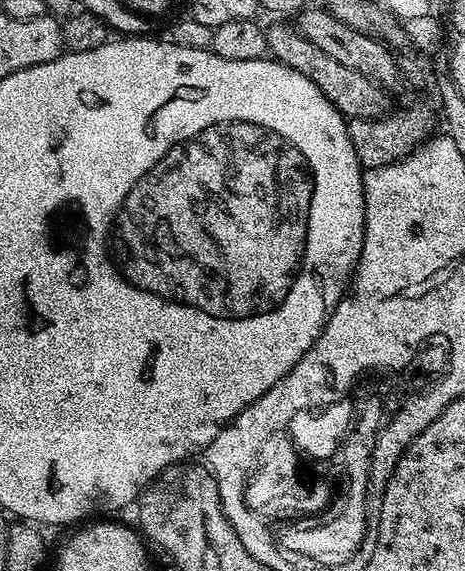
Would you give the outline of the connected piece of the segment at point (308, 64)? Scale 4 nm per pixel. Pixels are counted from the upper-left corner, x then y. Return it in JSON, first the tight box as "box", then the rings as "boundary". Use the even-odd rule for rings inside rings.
{"box":[265,20,390,119],"boundary":[[[277,20],[274,26],[271,24],[265,26],[265,35],[267,36],[267,48],[269,54],[276,61],[282,62],[287,68],[299,72],[311,80],[331,100],[331,104],[340,114],[344,114],[346,119],[350,118],[383,118],[390,113],[389,106],[390,95],[382,88],[377,86],[367,76],[362,76],[359,72],[354,72],[352,68],[347,68],[344,64],[339,64],[339,60],[331,60],[327,52],[315,48],[311,40],[307,40],[297,31],[296,25],[289,26],[285,20]]]}

